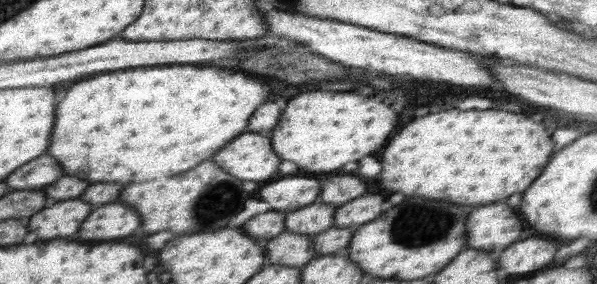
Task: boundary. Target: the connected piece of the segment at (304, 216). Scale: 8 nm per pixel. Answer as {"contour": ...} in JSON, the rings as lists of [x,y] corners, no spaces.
{"contour":[[[312,203],[306,209],[286,215],[286,229],[300,235],[318,235],[334,225],[336,207],[326,203]]]}

